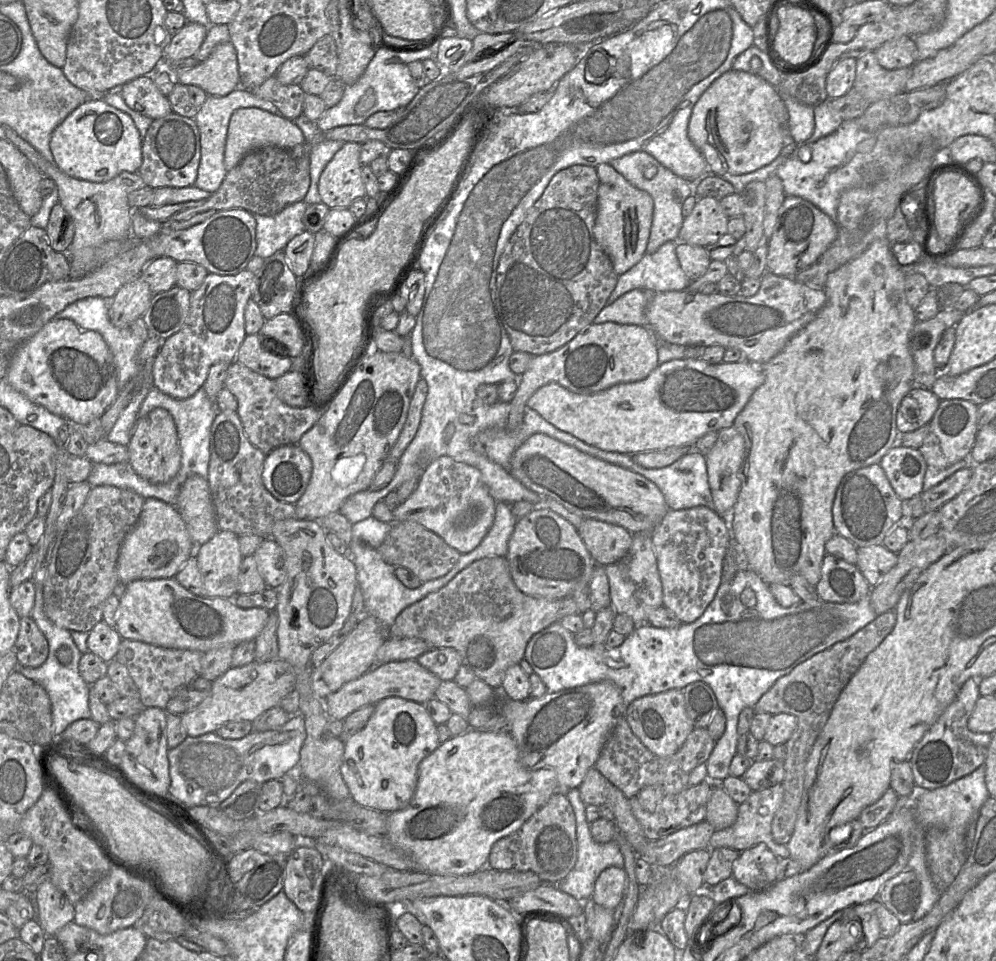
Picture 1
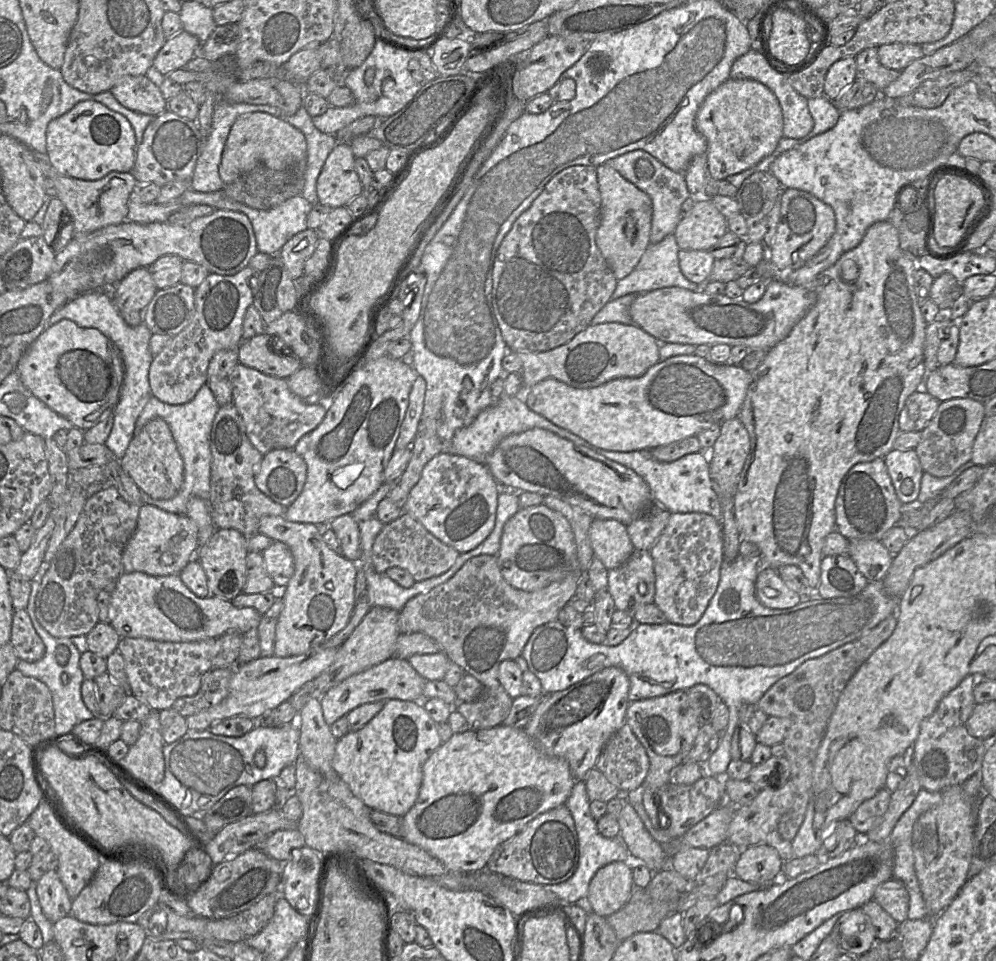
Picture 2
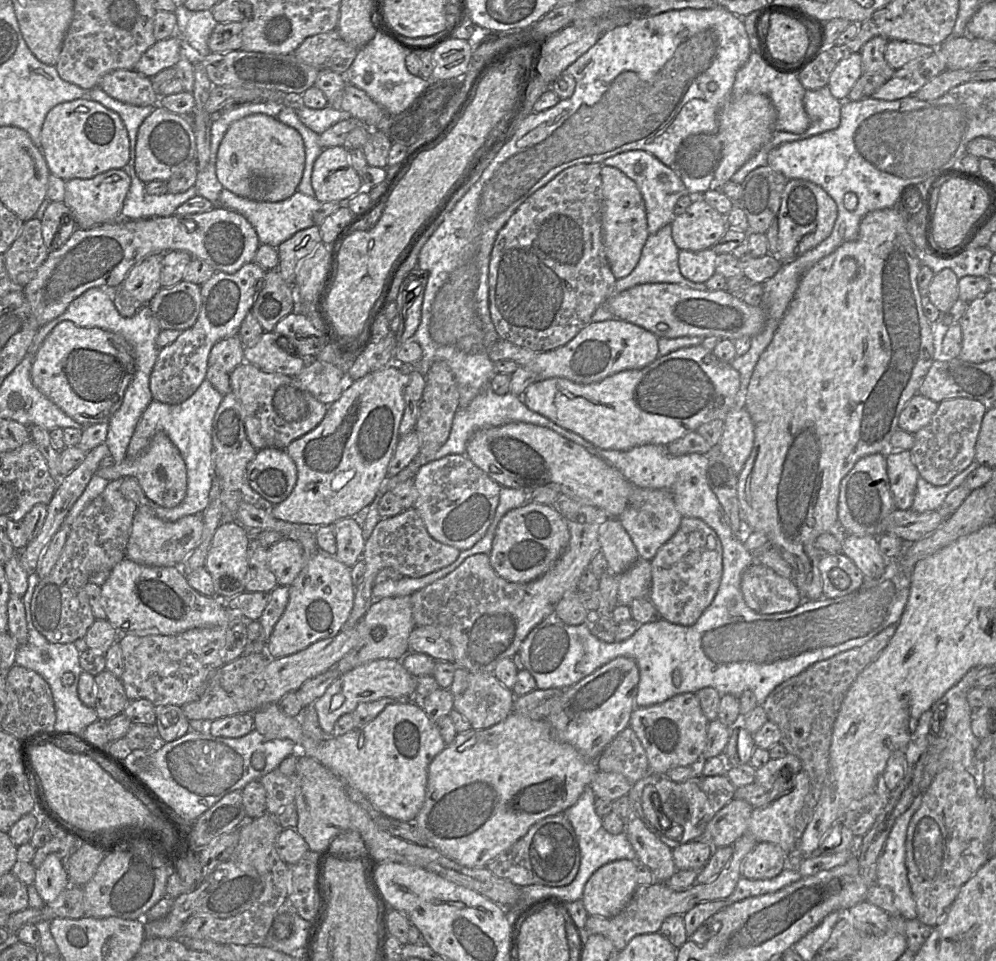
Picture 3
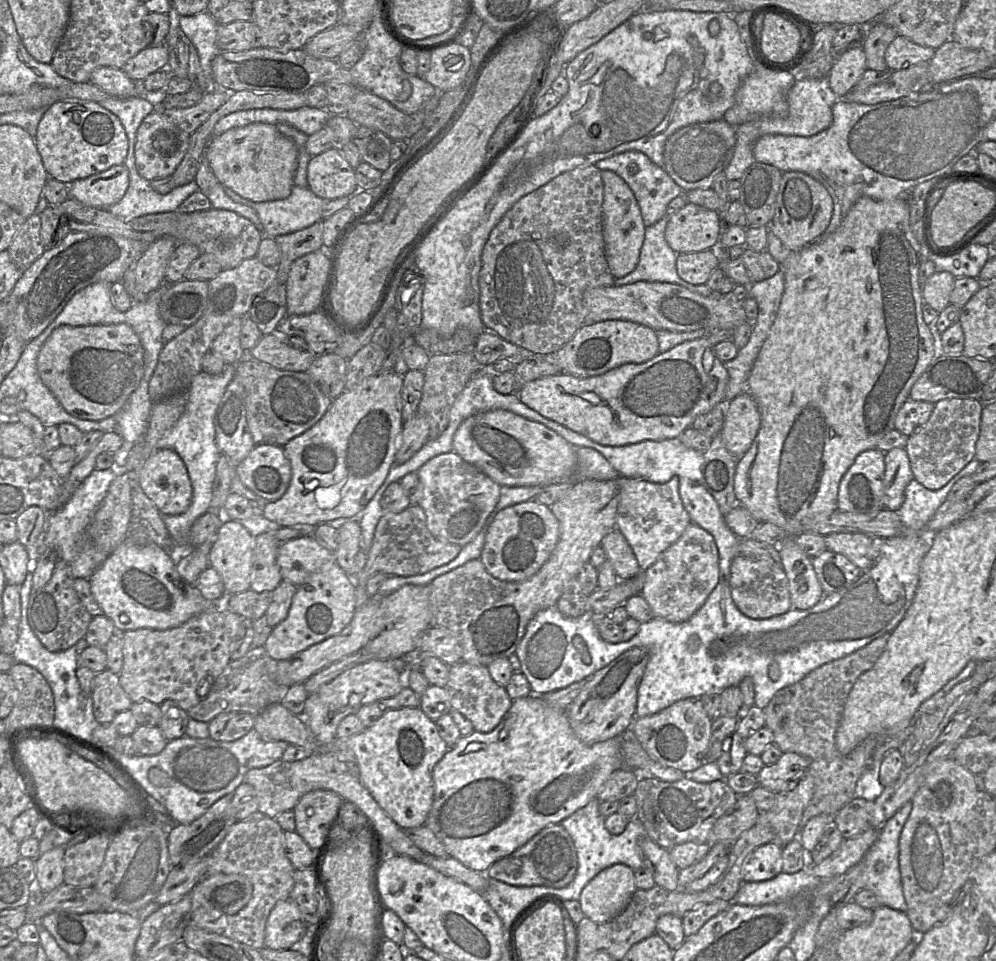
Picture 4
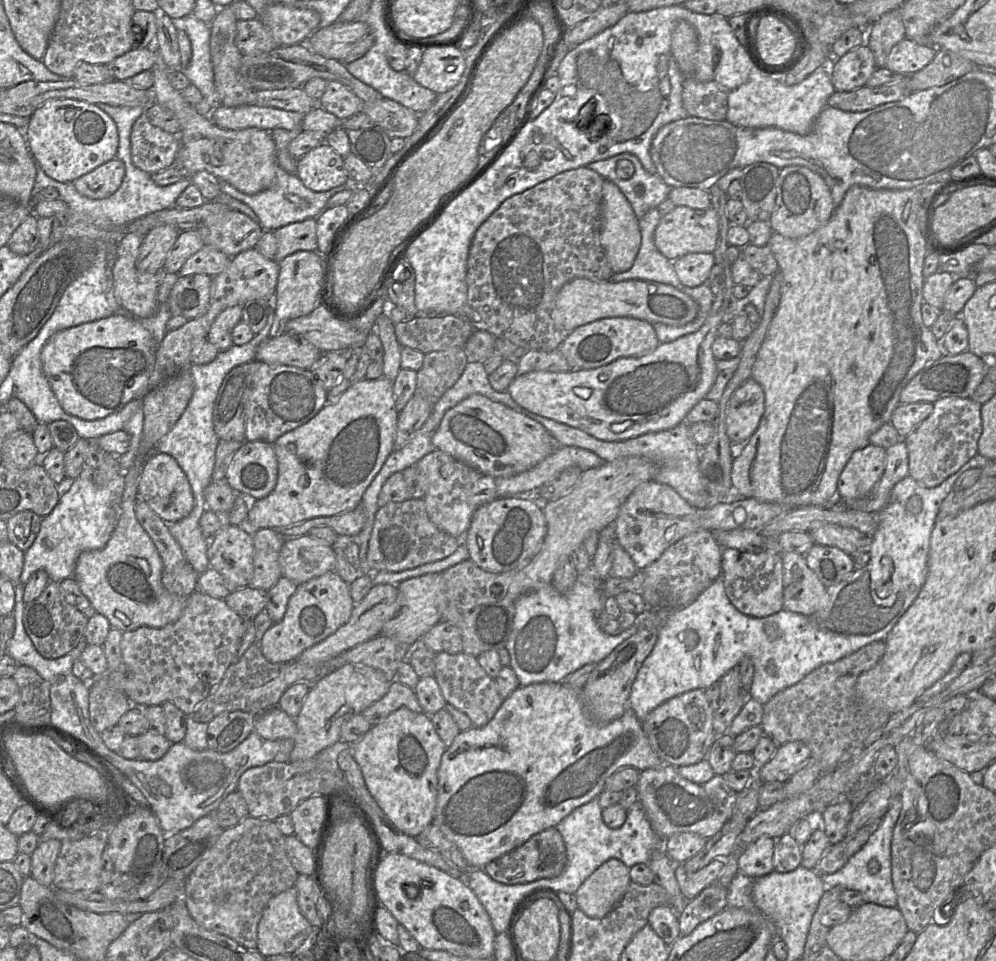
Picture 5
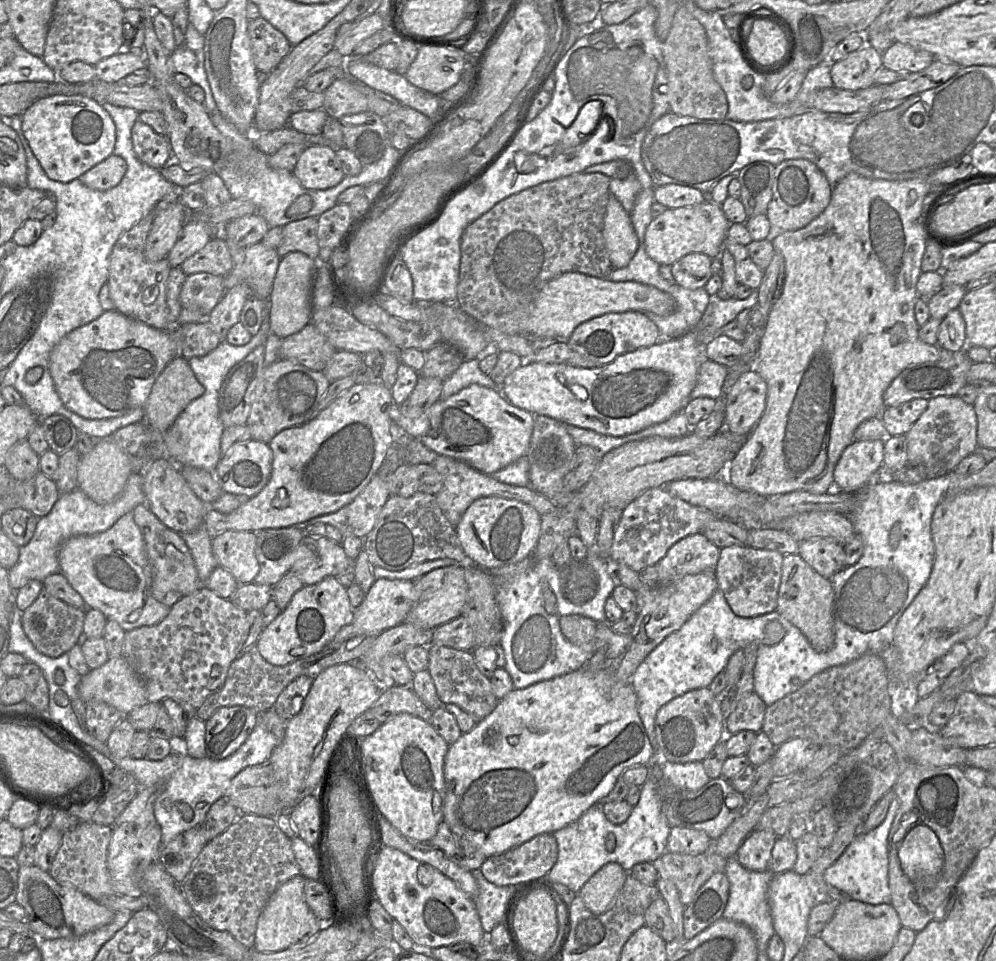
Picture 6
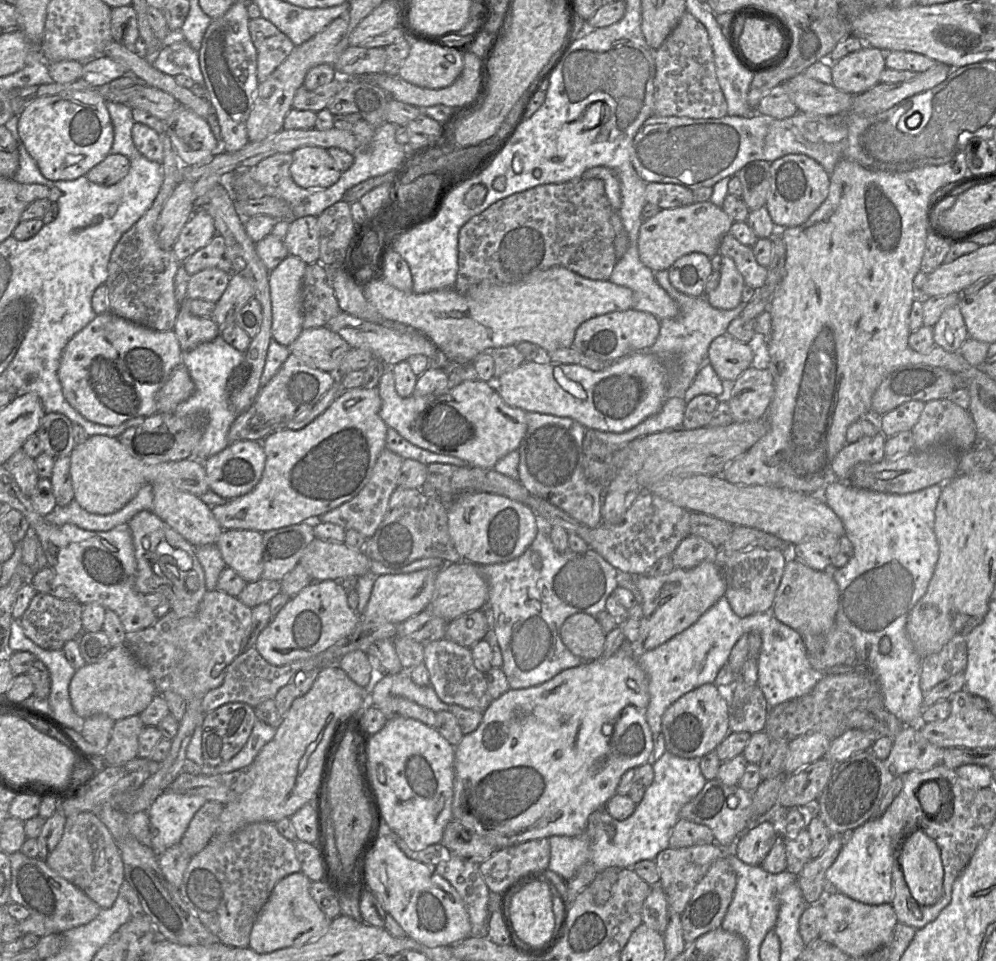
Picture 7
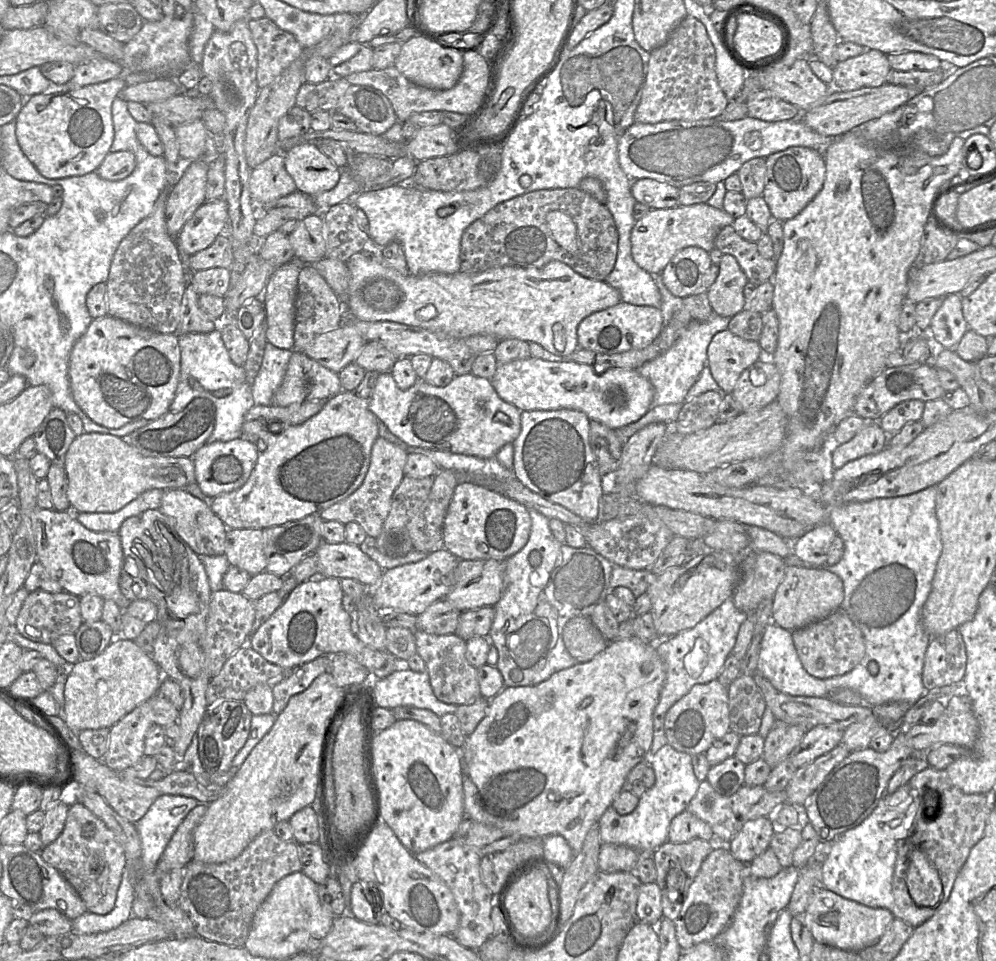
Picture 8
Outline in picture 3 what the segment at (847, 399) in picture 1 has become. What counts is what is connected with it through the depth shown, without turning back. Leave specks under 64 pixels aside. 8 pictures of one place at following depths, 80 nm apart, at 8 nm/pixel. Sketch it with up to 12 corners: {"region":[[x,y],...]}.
{"region":[[896,207],[801,277],[737,476],[805,600],[939,356]]}

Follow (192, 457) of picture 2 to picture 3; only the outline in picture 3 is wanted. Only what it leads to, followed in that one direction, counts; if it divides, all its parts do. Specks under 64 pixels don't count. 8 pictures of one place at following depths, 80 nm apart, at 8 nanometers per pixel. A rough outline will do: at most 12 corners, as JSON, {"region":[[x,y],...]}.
{"region":[[205,379],[182,403],[152,399],[128,445],[163,432],[179,450],[186,495],[158,518],[206,509],[215,477],[212,423],[223,396]]}

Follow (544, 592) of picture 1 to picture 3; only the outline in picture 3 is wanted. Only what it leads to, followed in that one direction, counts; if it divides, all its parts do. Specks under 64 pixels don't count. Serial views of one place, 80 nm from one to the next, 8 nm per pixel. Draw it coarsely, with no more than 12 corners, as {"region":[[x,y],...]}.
{"region":[[527,500],[500,520],[490,563],[532,581],[567,547],[566,519]]}

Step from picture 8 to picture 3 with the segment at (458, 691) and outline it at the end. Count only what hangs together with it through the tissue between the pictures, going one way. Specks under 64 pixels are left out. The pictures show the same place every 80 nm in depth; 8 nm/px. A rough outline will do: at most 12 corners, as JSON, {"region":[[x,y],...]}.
{"region":[[469,672],[453,708],[473,729],[513,711],[515,697],[493,673]]}

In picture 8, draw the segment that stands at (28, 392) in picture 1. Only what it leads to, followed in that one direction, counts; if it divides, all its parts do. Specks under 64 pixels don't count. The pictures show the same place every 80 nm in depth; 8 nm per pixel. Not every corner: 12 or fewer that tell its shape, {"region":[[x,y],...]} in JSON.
{"region":[[106,315],[69,359],[72,397],[110,429],[169,411],[177,334]]}

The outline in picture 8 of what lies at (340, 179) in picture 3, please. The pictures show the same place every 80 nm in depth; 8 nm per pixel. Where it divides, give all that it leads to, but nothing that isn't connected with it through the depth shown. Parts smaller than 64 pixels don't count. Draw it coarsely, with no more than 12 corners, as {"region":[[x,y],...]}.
{"region":[[315,143],[282,153],[296,189],[333,189],[342,169]]}

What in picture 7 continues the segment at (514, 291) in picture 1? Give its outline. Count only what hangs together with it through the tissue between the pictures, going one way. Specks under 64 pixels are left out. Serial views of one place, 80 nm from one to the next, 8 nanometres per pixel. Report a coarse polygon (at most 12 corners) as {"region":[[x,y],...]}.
{"region":[[601,179],[536,186],[462,226],[454,289],[565,267],[609,280]]}

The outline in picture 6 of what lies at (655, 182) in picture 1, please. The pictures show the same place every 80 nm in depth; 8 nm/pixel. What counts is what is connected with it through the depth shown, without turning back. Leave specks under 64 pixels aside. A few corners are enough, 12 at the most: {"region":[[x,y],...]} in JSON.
{"region":[[627,160],[587,167],[609,178],[609,192],[630,214],[642,189]]}

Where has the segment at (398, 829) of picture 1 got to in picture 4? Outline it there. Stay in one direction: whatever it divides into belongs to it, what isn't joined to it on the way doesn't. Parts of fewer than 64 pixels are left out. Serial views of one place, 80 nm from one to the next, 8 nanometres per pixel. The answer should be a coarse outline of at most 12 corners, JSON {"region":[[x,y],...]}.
{"region":[[514,699],[432,771],[424,825],[486,873],[624,768]]}

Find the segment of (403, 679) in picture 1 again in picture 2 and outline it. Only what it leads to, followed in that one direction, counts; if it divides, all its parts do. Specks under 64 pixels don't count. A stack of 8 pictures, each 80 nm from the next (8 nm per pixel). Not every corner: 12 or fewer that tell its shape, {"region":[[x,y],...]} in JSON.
{"region":[[391,657],[320,697],[330,726],[354,708],[421,704],[426,679]]}

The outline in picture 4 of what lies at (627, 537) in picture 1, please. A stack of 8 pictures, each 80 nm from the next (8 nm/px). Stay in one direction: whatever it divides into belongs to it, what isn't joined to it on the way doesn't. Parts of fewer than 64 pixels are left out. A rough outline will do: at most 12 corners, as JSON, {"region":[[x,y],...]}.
{"region":[[617,528],[602,538],[618,579],[641,568],[633,549]]}

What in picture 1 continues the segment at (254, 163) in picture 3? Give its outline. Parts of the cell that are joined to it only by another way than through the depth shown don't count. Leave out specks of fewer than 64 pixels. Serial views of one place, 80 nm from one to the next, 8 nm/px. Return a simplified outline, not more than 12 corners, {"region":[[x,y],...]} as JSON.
{"region":[[259,108],[231,116],[224,166],[249,152],[290,149],[305,142],[284,116]]}

